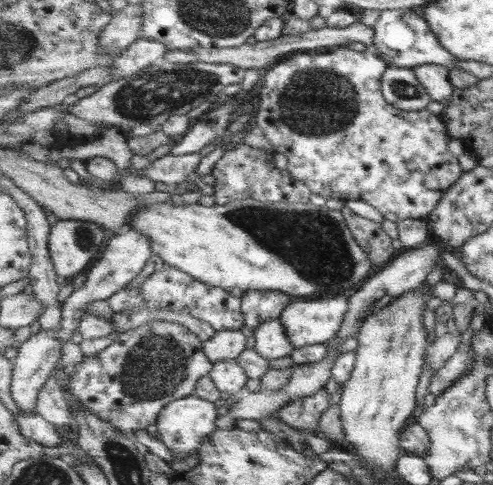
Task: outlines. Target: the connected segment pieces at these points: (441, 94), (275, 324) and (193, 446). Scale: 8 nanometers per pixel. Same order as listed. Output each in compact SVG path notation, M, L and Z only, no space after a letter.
M422 64L414 68L419 82L427 89L429 97L439 103L447 103L455 92L449 79L450 68L440 64Z
M280 318L269 319L254 329L255 349L267 360L291 357L294 351L292 340L289 338L285 325Z
M195 394L180 398L169 403L161 411L156 424L159 433L158 440L173 452L174 458L185 460L189 455L197 455L199 448L217 431L217 418L219 418L219 414L217 414L217 406L213 401Z

